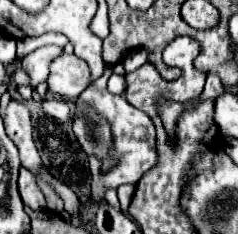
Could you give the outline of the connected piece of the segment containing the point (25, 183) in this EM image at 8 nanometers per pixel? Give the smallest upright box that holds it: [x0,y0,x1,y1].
[18,166,46,210]

